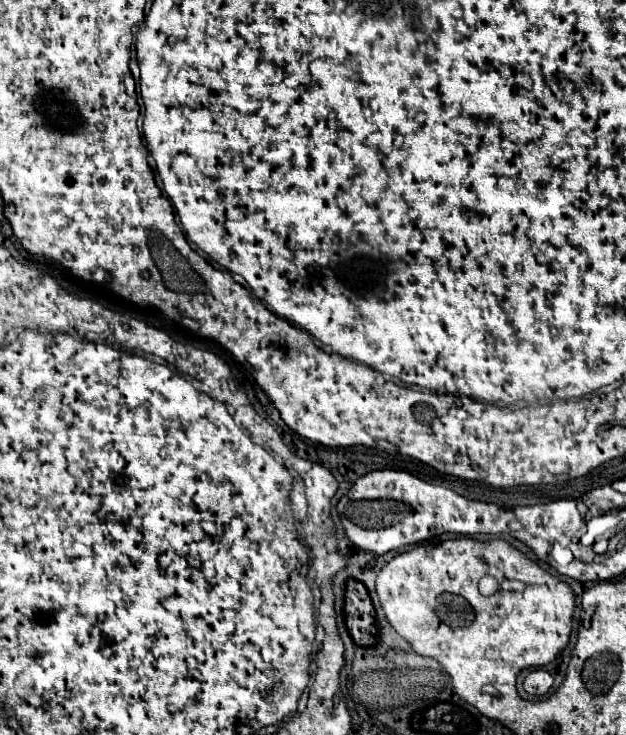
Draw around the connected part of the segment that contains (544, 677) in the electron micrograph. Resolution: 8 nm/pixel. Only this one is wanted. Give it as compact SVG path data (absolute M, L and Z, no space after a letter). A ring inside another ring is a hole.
M535 670L535 672L531 672L531 674L527 676L523 688L525 688L525 692L531 694L531 696L541 696L541 694L545 694L545 692L551 688L551 684L553 684L553 678L551 678L549 672L545 672L545 670Z

